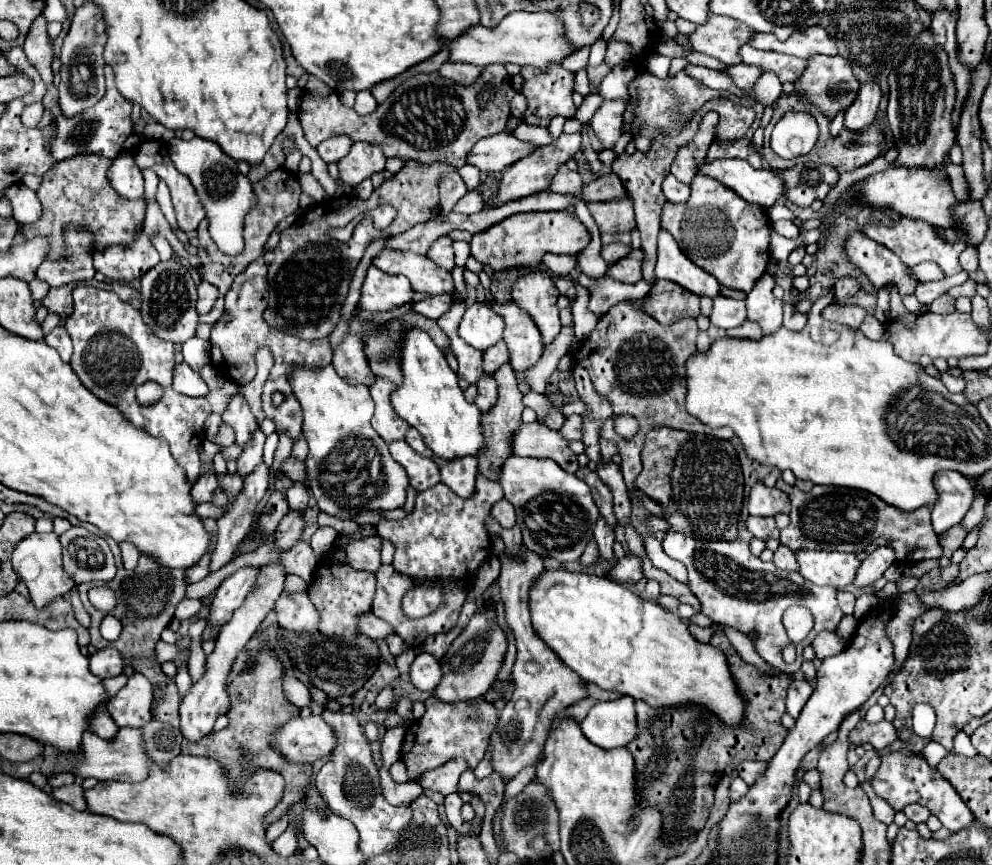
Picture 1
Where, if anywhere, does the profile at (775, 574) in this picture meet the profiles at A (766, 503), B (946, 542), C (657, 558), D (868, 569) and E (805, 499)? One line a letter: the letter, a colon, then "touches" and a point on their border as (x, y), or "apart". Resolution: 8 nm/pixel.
A: apart
B: apart
C: touches (675, 560)
D: apart
E: apart

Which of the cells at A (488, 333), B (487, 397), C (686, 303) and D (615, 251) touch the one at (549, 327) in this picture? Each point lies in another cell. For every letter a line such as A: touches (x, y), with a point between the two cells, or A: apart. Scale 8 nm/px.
A: apart
B: apart
C: apart
D: apart

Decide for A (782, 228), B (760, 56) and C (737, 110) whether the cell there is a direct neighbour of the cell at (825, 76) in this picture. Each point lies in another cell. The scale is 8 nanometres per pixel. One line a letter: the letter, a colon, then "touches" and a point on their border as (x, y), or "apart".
A: apart
B: touches (802, 72)
C: apart

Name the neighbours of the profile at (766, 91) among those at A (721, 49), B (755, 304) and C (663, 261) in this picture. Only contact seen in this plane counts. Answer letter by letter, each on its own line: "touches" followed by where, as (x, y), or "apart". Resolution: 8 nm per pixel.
A: apart
B: apart
C: apart

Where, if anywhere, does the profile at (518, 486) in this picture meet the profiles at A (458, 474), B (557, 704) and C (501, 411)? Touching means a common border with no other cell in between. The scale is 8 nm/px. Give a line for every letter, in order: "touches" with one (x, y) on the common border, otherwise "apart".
A: apart
B: touches (531, 551)
C: touches (502, 466)

